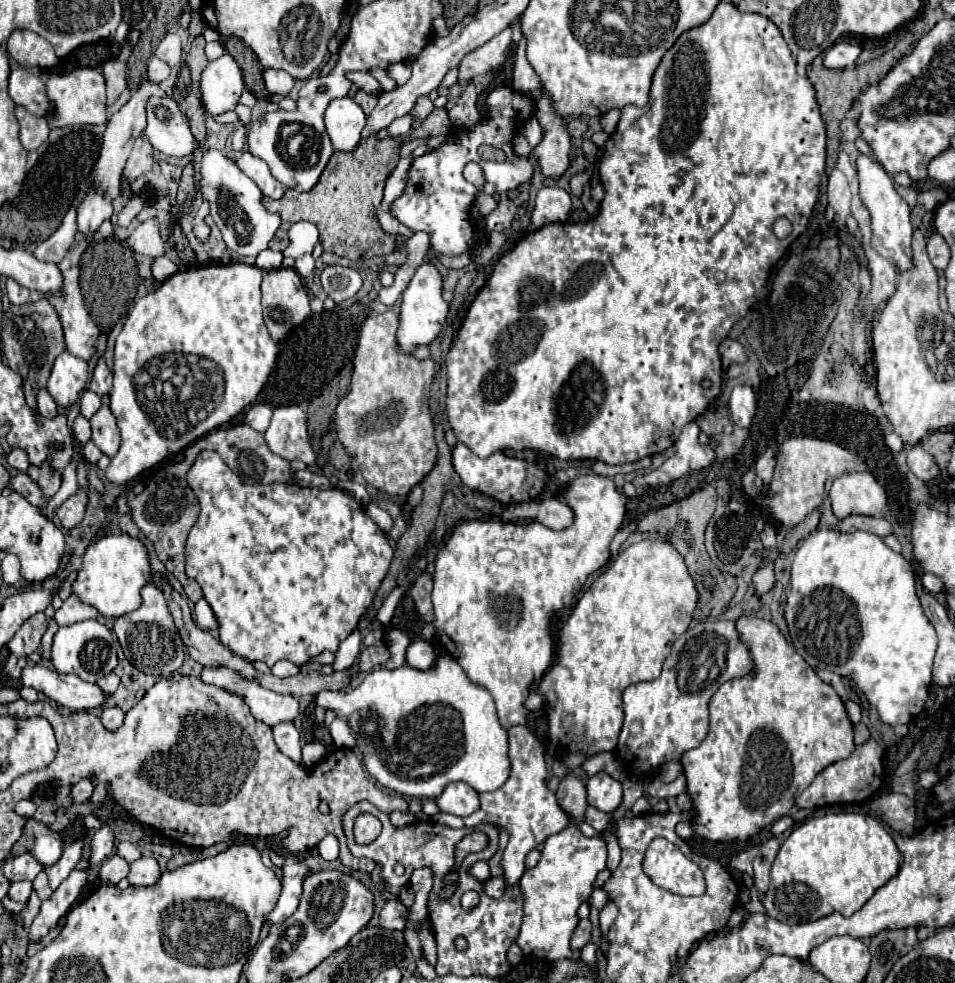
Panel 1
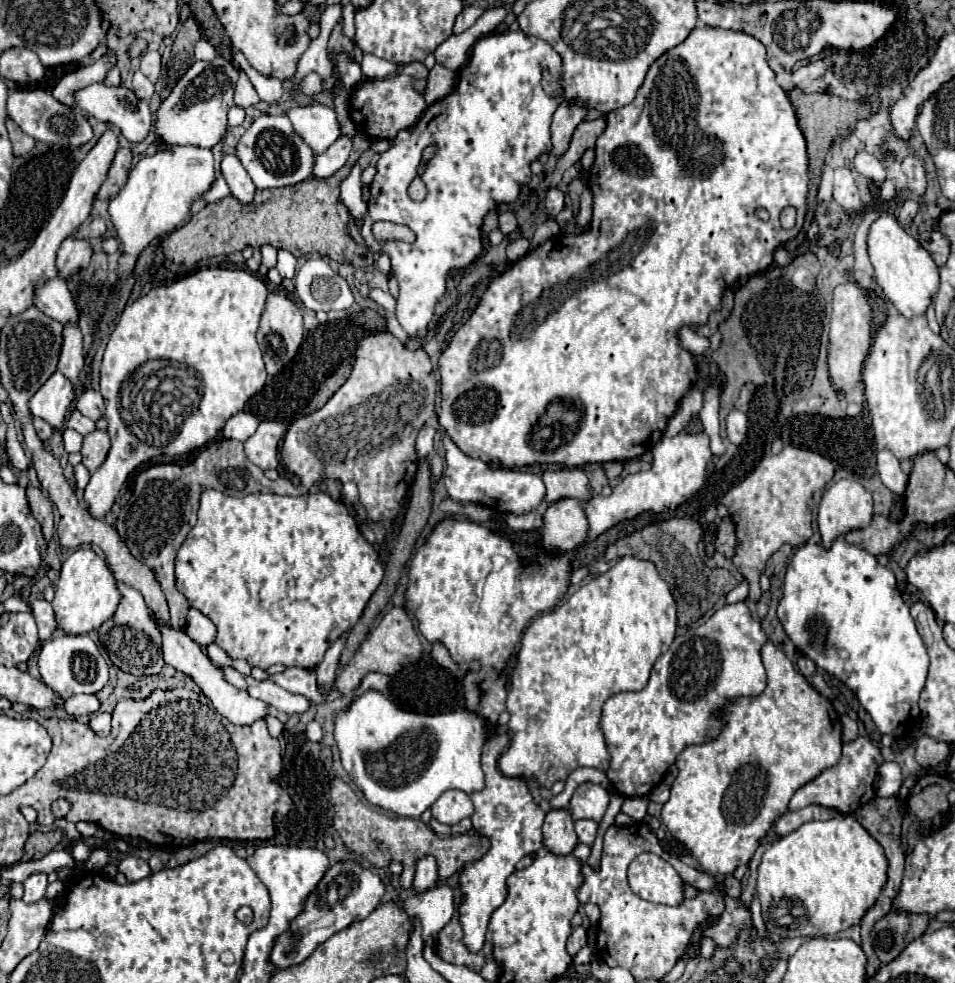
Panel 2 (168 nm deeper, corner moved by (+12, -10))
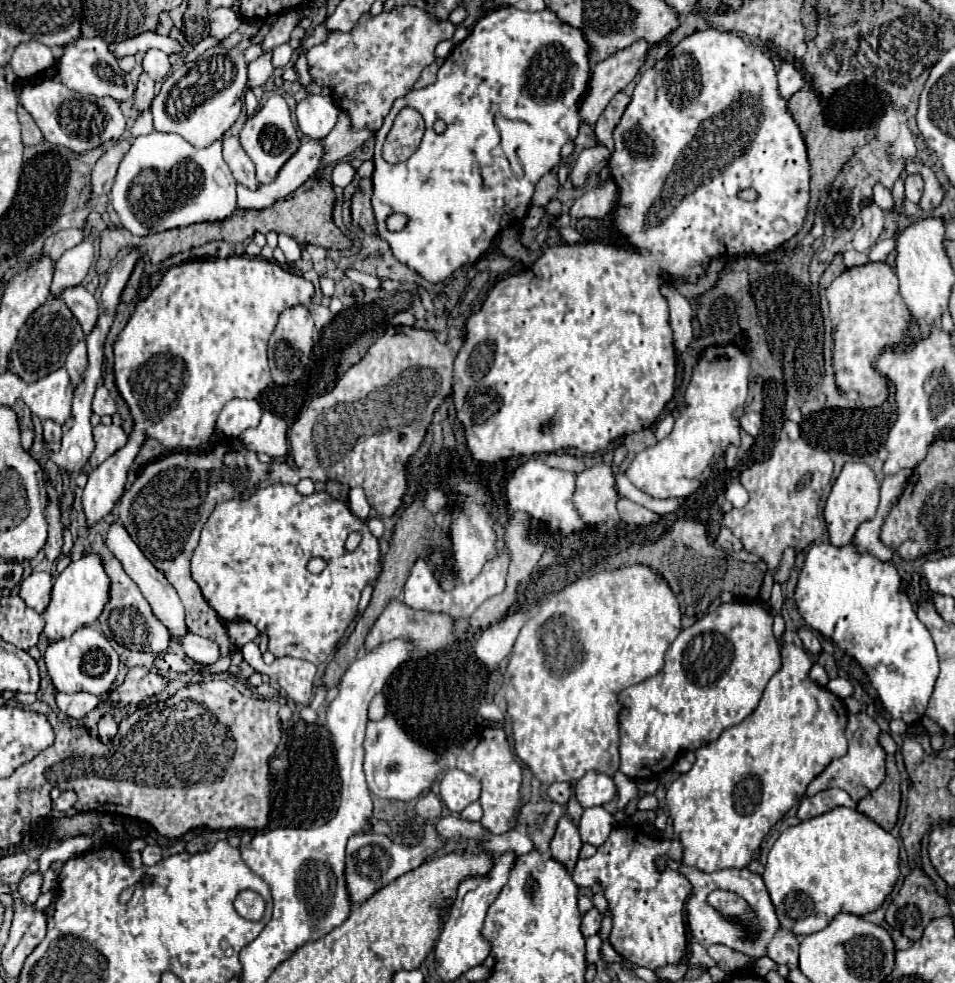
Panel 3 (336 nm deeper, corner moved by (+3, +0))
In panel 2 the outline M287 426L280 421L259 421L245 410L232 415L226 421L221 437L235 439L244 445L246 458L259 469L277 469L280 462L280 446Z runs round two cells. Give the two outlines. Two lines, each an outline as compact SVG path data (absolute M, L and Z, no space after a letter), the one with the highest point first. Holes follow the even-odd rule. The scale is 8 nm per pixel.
M243 410L228 418L223 427L221 437L235 439L244 444L249 437L252 437L253 433L256 433L257 425L259 425L257 417Z
M259 421L256 433L243 444L246 458L259 469L277 469L280 462L280 446L287 426L280 421Z

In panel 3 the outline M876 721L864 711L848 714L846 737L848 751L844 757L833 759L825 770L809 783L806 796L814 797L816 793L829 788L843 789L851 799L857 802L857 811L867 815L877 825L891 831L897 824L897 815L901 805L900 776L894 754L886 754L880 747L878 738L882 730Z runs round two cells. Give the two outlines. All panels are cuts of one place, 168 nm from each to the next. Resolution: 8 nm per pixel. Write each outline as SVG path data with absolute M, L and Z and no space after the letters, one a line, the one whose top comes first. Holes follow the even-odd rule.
M864 711L848 714L846 737L848 739L848 751L844 757L833 759L825 770L809 783L806 796L814 797L816 793L829 788L843 789L849 793L853 801L860 801L868 793L872 793L880 787L885 780L886 752L878 742L882 730L876 721Z
M886 754L885 780L876 791L868 793L857 802L857 811L867 815L877 825L891 831L897 824L901 805L900 776L894 754Z

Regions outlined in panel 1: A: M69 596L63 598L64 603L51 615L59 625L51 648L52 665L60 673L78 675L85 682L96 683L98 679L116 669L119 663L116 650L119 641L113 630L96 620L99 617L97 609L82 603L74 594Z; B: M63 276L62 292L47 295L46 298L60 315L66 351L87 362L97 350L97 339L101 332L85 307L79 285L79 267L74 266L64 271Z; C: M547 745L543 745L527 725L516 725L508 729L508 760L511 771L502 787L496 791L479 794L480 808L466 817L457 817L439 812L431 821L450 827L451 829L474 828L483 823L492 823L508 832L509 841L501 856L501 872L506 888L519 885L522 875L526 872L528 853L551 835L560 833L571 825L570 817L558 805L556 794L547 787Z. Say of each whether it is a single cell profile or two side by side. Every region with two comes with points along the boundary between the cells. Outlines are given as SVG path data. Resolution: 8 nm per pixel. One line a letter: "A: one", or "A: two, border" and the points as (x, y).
A: two, border (95, 619), (89, 618), (59, 626)
B: one
C: one

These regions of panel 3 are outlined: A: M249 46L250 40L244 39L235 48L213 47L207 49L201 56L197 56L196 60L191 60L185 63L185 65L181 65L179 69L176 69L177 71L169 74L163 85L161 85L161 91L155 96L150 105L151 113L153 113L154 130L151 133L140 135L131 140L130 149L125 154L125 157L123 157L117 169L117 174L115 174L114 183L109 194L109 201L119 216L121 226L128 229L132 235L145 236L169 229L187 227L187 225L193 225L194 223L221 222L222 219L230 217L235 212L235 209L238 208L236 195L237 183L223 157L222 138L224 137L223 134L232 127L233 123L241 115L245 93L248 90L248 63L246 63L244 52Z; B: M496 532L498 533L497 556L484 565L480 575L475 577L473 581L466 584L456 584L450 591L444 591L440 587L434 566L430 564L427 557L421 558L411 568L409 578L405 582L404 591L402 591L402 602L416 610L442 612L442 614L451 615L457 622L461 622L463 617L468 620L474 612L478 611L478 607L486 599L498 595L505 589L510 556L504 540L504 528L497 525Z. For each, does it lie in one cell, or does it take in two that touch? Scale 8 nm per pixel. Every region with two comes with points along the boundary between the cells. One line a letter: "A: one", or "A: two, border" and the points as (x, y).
A: two, border (154, 130), (176, 132), (198, 147), (207, 146), (217, 139), (221, 140)
B: one

